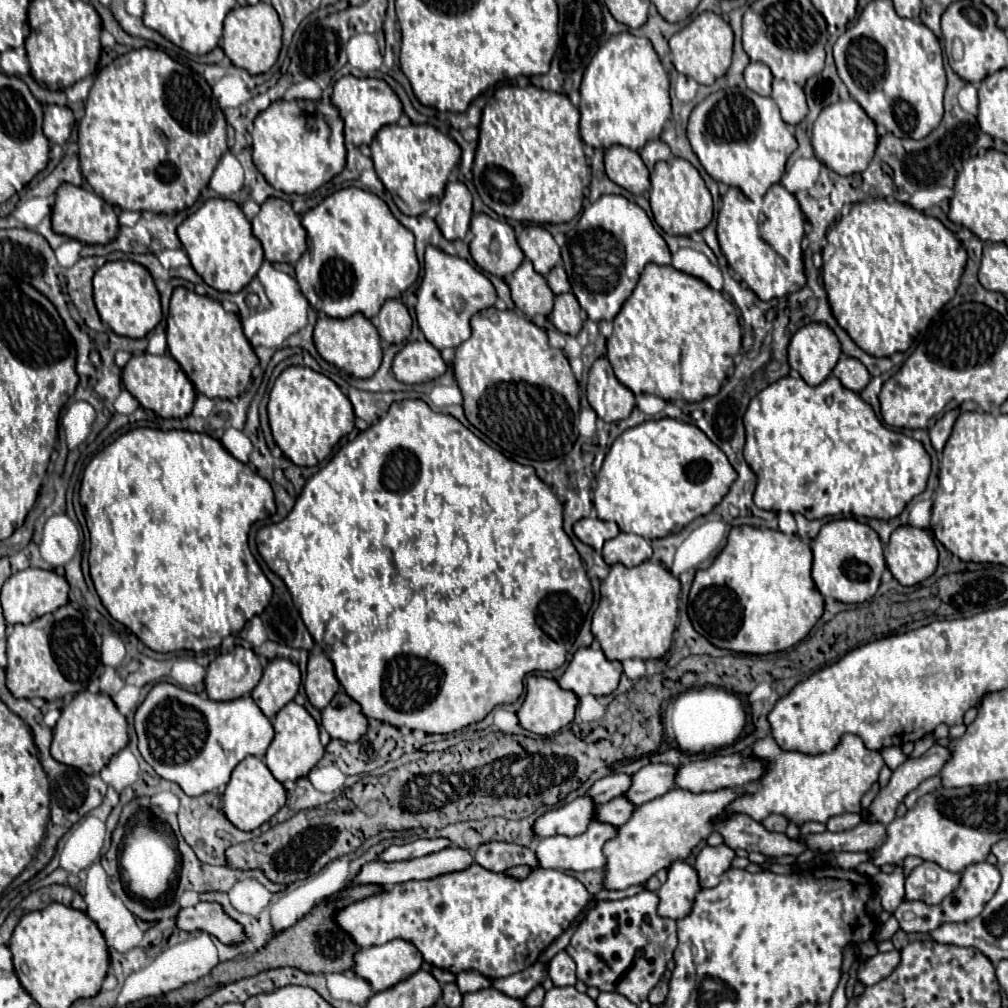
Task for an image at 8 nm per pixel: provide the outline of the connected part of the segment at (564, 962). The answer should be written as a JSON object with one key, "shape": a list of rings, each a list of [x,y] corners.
{"shape":[[[560,950],[548,962],[546,968],[548,968],[548,976],[554,982],[554,986],[574,986],[576,984],[576,964],[564,950]]]}

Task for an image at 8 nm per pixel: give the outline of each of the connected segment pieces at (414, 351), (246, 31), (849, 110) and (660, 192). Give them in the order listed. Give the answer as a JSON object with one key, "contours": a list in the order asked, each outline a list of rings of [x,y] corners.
{"contours":[[[[408,342],[394,356],[394,376],[404,384],[422,384],[446,372],[446,362],[430,342]]],[[[260,2],[256,6],[236,6],[228,12],[224,20],[222,50],[232,60],[232,64],[248,70],[250,74],[268,72],[278,60],[280,46],[282,46],[282,28],[272,4]]],[[[852,98],[826,106],[820,112],[820,116],[816,118],[814,128],[812,128],[812,148],[814,148],[816,158],[822,164],[826,164],[830,170],[834,170],[842,176],[852,176],[856,172],[864,172],[868,162],[874,156],[876,142],[878,142],[878,134],[876,134],[874,120]]],[[[672,156],[672,160],[664,160],[656,164],[650,188],[650,206],[656,224],[674,236],[690,236],[692,232],[700,232],[712,220],[712,198],[700,176],[700,172],[684,158]]]]}

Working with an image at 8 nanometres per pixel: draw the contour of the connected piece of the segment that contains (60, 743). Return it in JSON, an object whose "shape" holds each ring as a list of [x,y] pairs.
{"shape":[[[81,690],[68,706],[62,708],[60,720],[54,726],[52,756],[58,762],[80,768],[86,774],[98,774],[108,764],[108,760],[128,744],[126,728],[126,718],[118,712],[108,694]]]}

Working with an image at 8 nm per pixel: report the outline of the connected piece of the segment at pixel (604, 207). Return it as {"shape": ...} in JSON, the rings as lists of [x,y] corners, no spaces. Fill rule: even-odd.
{"shape":[[[606,194],[590,204],[568,238],[568,280],[580,306],[594,322],[612,320],[632,294],[640,272],[648,262],[670,264],[670,250],[648,214],[624,196]]]}

